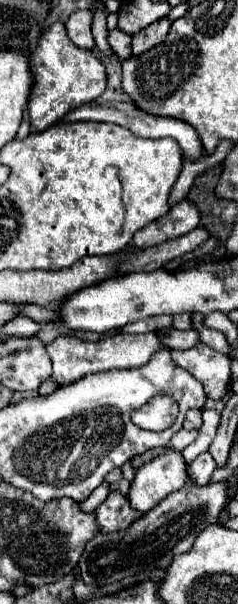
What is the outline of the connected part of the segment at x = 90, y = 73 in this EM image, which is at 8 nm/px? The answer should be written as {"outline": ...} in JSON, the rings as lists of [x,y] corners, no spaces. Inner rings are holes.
{"outline":[[[54,23],[44,31],[30,57],[30,65],[34,73],[34,91],[30,93],[28,111],[30,123],[36,131],[46,131],[76,107],[96,101],[106,89],[104,65],[94,57],[92,51],[80,49],[68,41],[64,23]]]}

